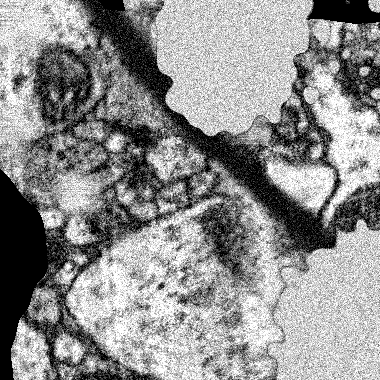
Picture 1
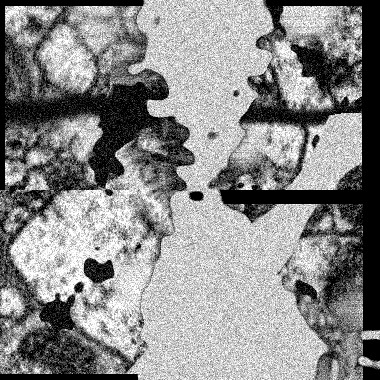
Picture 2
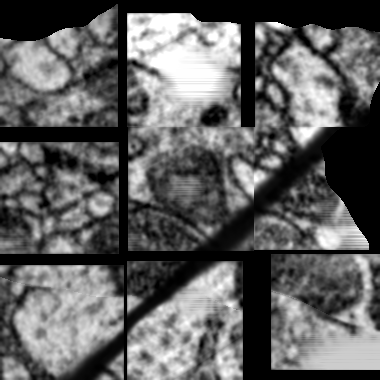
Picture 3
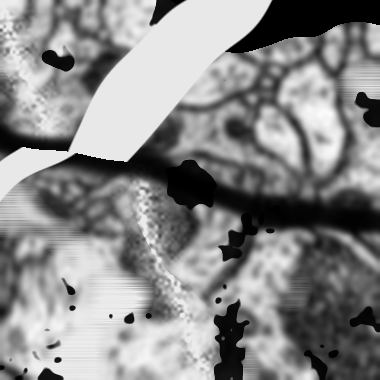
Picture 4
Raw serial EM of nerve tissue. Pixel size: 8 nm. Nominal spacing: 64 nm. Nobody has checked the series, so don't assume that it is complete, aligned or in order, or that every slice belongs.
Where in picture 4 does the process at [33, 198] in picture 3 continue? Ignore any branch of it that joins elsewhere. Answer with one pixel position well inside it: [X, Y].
[78, 190]

